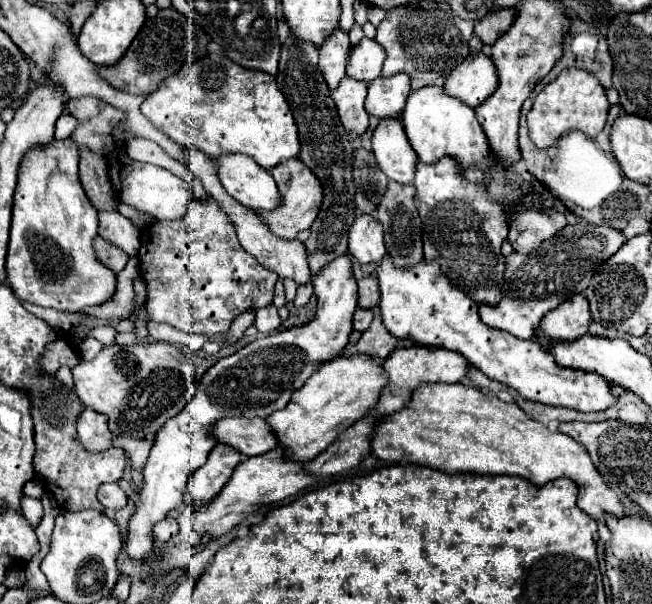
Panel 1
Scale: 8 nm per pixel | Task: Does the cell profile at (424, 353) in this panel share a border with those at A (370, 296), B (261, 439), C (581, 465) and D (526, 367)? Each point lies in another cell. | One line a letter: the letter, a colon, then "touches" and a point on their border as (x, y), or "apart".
A: apart
B: apart
C: touches (417, 389)
D: touches (444, 349)

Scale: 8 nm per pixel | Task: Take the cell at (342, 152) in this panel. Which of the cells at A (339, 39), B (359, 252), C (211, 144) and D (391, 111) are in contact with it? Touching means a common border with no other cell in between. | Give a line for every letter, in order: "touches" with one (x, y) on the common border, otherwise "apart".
A: touches (320, 71)
B: touches (348, 234)
C: touches (290, 111)
D: apart

